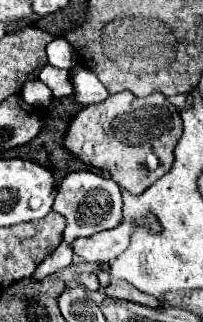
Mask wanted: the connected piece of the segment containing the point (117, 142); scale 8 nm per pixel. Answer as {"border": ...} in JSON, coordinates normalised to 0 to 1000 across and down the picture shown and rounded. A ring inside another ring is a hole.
{"border":[[[601,283],[601,289],[542,295],[512,320],[414,332],[345,382],[315,450],[394,500],[532,531],[601,587],[631,587],[640,599],[690,606],[719,581],[739,581],[778,550],[798,550],[847,519],[857,457],[887,419],[897,419],[887,345],[798,289],[739,289],[719,301],[670,301],[640,283]]]}

